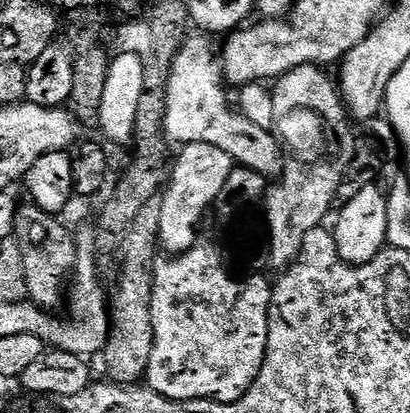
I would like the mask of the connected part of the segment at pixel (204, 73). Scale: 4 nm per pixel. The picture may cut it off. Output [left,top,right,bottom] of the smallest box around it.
[164,37,284,180]

